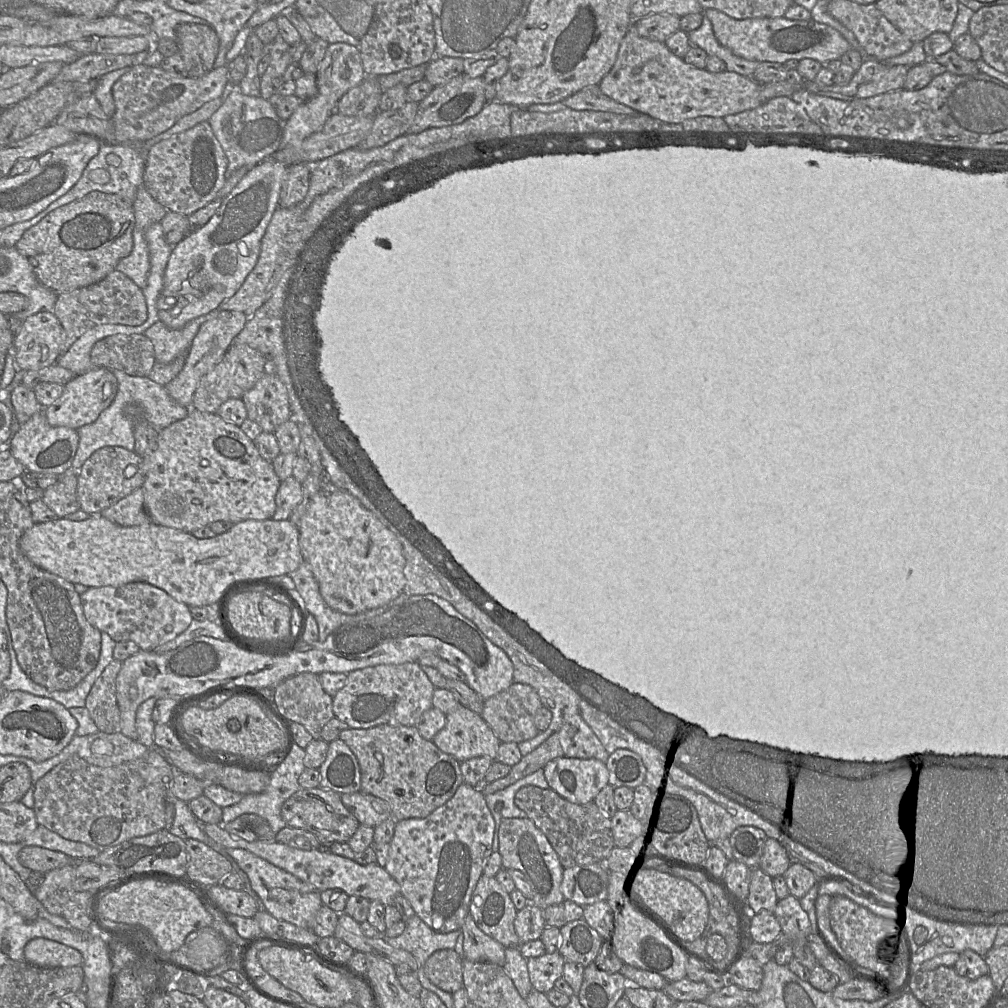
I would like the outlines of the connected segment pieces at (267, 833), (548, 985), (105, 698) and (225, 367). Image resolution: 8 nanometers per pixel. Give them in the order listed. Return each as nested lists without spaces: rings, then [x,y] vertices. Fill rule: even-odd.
[[[245,813],[223,825],[233,837],[246,841],[276,842],[274,833],[267,821],[257,814]]]
[[[558,951],[527,959],[527,969],[534,990],[546,994],[562,977],[566,961]]]
[[[113,659],[96,679],[85,707],[99,731],[108,734],[121,732],[121,718],[116,697],[116,678],[122,662]]]
[[[231,345],[223,358],[205,374],[194,393],[192,409],[217,414],[218,408],[227,400],[241,398],[266,373],[266,359],[256,349],[246,345]]]

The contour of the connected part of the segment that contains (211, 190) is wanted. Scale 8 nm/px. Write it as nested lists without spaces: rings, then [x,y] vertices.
[[[209,121],[161,140],[146,151],[143,186],[168,211],[186,216],[217,197],[227,179],[228,159]]]

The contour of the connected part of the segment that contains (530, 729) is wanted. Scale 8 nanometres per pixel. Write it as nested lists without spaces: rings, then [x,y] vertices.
[[[513,683],[484,701],[481,717],[500,742],[518,744],[539,733],[534,717],[541,706],[543,705],[531,686]]]

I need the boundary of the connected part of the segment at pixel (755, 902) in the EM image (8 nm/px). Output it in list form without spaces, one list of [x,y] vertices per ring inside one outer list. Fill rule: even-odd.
[[[752,870],[747,906],[751,914],[758,914],[762,911],[774,912],[778,902],[773,885],[773,878],[761,871]]]

